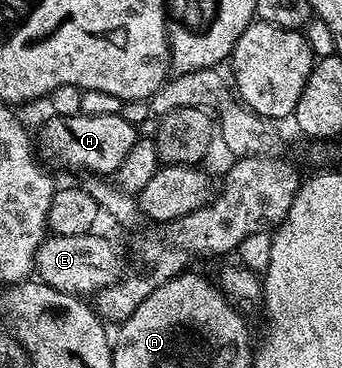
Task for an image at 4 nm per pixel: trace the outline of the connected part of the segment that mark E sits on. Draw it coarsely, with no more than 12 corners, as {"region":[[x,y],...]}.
{"region":[[46,235],[36,279],[92,293],[122,275],[121,256],[92,235]]}

